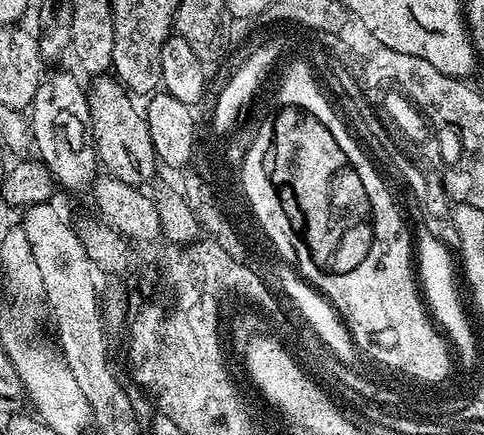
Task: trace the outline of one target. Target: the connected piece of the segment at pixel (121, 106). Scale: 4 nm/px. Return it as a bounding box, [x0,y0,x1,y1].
[86,74,156,186]

